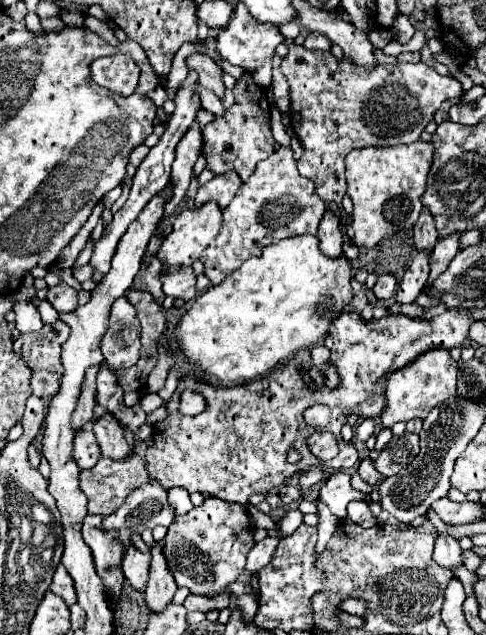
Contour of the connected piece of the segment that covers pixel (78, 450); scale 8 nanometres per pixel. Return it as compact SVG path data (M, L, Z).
M80 430L74 438L74 450L72 450L74 462L84 470L84 468L92 468L98 458L102 456L98 442L94 440L94 432L92 430Z

